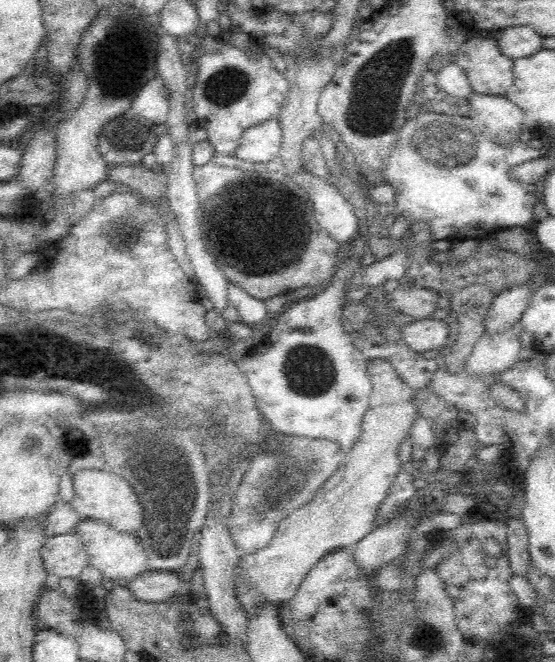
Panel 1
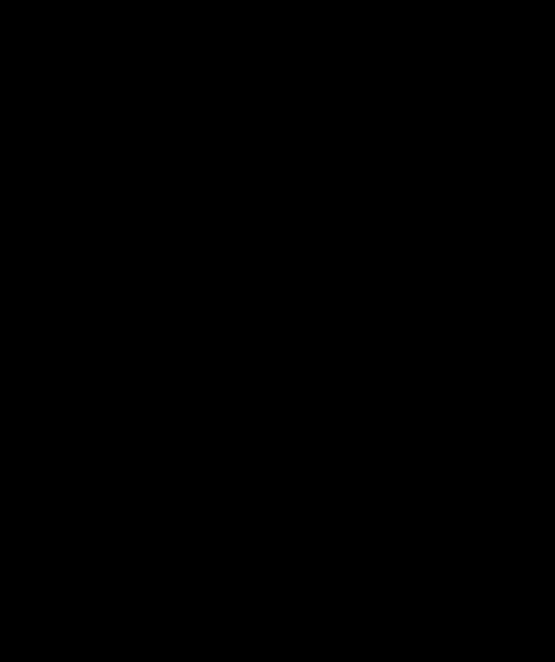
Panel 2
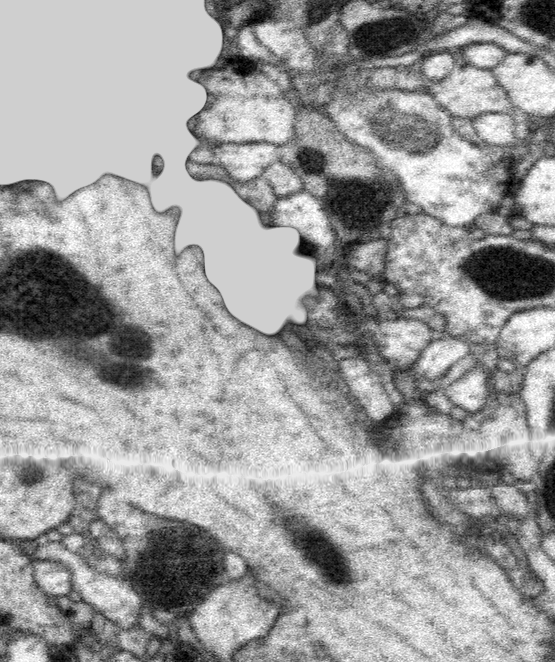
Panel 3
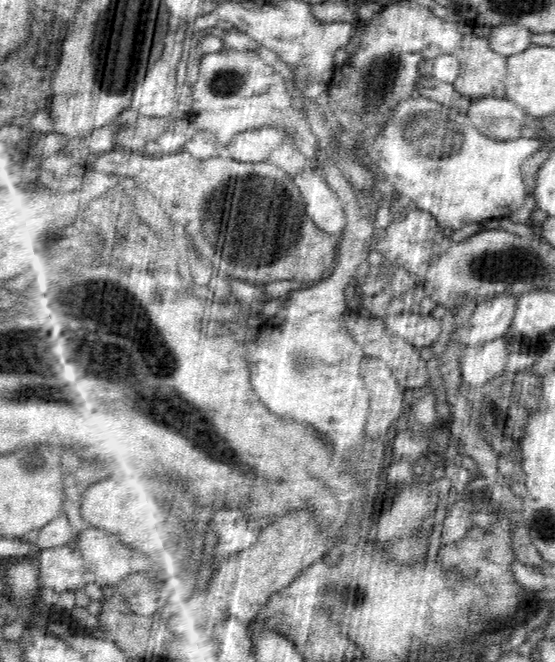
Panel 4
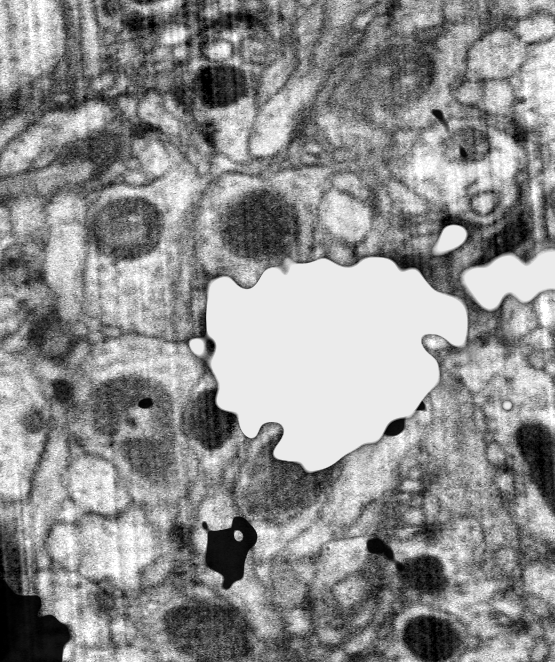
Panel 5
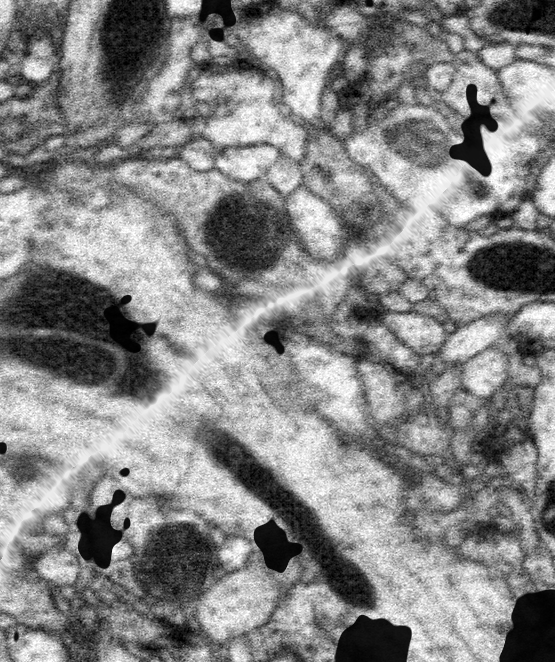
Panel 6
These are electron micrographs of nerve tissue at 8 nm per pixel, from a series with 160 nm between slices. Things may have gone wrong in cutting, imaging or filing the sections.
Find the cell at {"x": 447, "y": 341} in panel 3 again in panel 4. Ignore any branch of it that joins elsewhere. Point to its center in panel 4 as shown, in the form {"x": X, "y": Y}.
{"x": 494, "y": 319}

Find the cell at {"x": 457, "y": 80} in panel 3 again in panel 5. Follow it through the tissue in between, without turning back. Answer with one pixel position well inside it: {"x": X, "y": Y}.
{"x": 499, "y": 54}

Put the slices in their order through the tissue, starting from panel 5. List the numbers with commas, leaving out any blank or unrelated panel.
5, 1, 4, 6, 3

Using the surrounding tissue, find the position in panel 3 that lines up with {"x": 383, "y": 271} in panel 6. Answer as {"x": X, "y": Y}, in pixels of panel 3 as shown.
{"x": 374, "y": 277}

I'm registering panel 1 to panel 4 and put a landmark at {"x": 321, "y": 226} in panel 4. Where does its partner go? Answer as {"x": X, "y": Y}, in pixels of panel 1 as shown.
{"x": 323, "y": 233}

